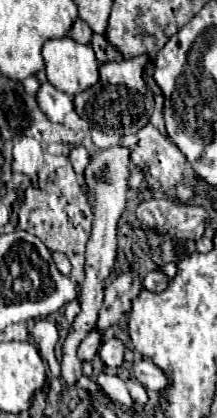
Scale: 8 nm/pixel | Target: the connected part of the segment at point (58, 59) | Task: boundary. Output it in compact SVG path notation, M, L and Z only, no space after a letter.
M69 36L47 40L43 44L43 60L47 80L69 96L97 84L99 80L99 62L93 48L77 44Z

